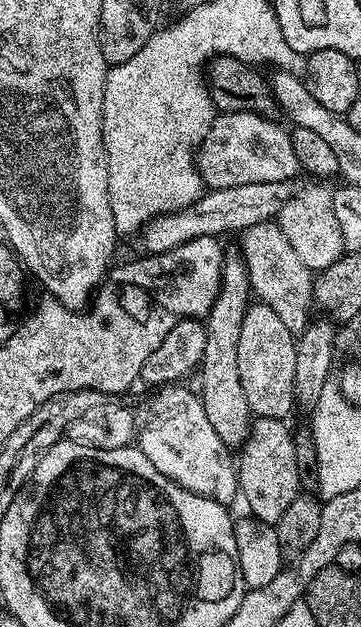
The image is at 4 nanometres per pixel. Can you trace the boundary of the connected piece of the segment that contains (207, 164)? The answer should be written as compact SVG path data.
M227 111L219 114L196 152L196 166L203 184L209 190L215 191L232 189L236 185L256 185L256 181L285 183L293 180L293 175L299 174L300 168L296 161L296 152L292 150L290 131L273 123L274 121L273 118L257 115L255 111Z

